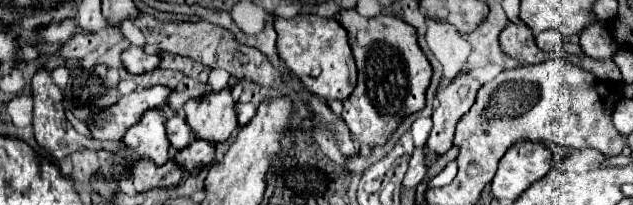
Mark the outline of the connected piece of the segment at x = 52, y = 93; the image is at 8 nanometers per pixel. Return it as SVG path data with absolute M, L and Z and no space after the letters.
M45 67L37 69L37 73L33 75L33 81L31 81L31 87L33 87L33 99L35 99L35 107L33 107L33 113L35 113L33 115L33 129L35 129L35 139L37 139L39 145L43 145L55 159L61 159L65 155L75 153L77 147L81 147L81 145L99 151L99 141L87 139L87 137L79 135L73 129L73 125L67 121L65 107L63 107L63 93L53 83L53 77L51 77L51 73Z

